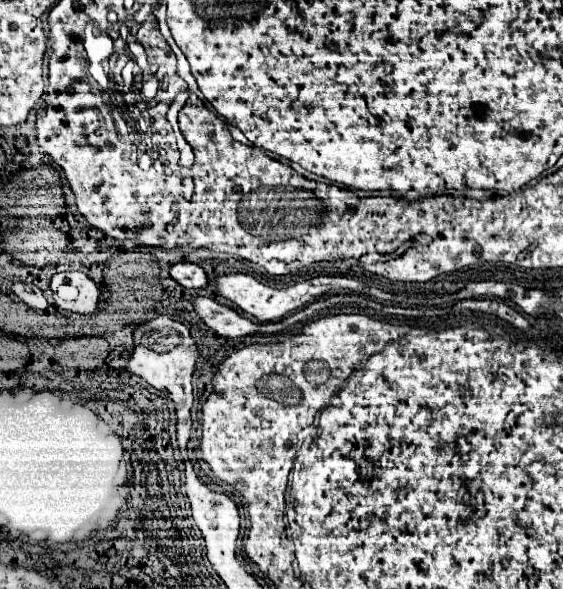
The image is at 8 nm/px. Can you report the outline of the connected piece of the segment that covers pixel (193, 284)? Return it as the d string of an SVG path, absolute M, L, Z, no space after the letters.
M178 262L170 268L170 276L184 288L190 290L200 290L208 284L208 278L204 274L204 270L198 264L192 262Z

